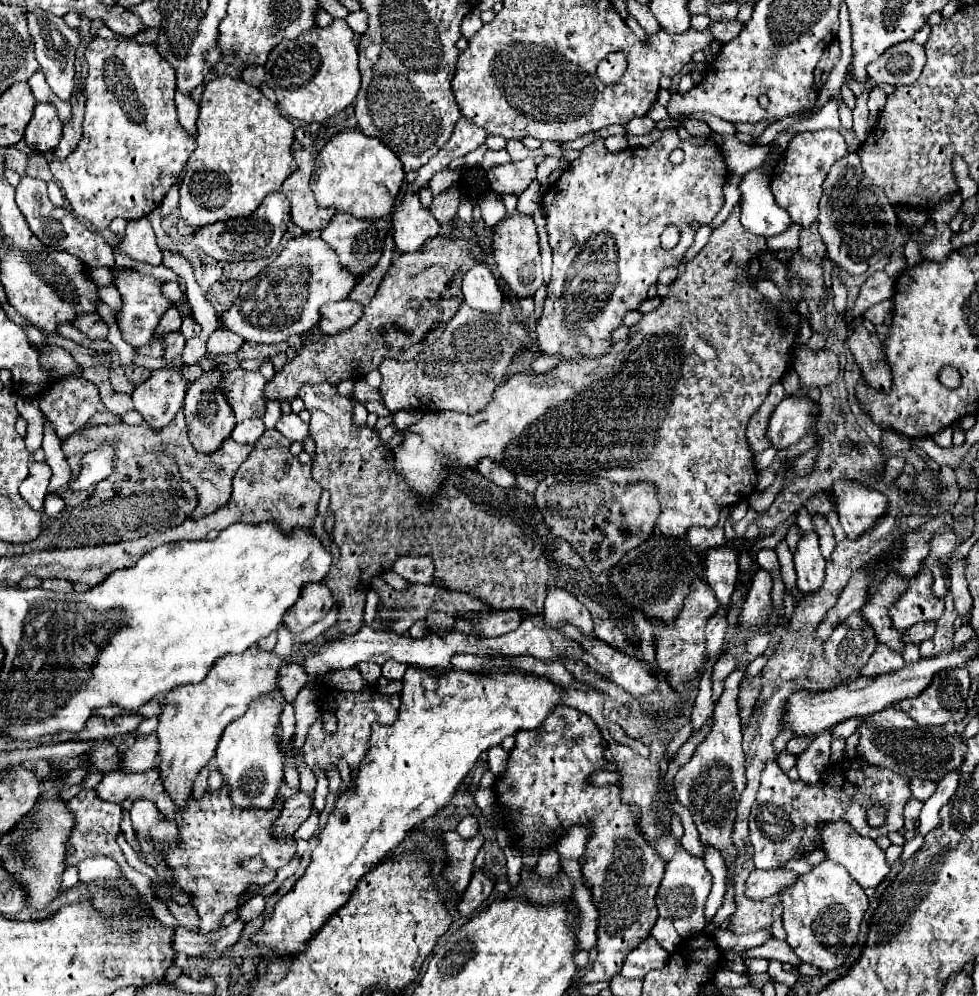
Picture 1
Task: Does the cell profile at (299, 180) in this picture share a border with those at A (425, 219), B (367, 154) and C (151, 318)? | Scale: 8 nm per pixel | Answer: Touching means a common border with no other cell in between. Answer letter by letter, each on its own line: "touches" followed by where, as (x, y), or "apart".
A: apart
B: touches (313, 192)
C: apart

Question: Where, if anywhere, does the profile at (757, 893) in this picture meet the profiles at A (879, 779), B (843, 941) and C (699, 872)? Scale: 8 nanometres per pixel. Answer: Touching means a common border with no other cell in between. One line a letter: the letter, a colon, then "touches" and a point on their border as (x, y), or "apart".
A: touches (769, 869)
B: touches (790, 885)
C: apart

